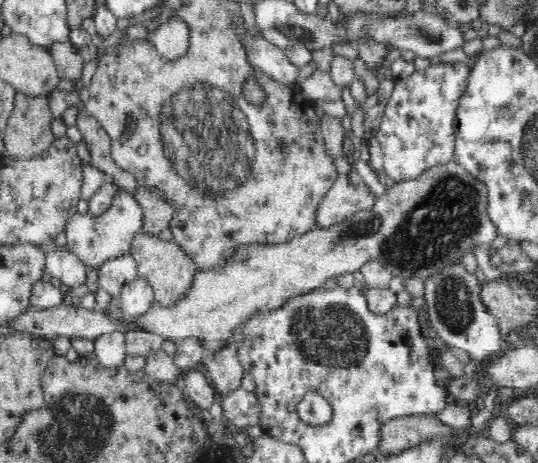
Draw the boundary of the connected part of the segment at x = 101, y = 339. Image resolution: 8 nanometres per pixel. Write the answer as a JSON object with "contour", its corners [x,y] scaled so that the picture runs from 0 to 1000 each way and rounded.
{"contour":[[[216,713],[186,719],[173,732],[173,762],[191,793],[229,788],[234,769],[232,721]]]}

